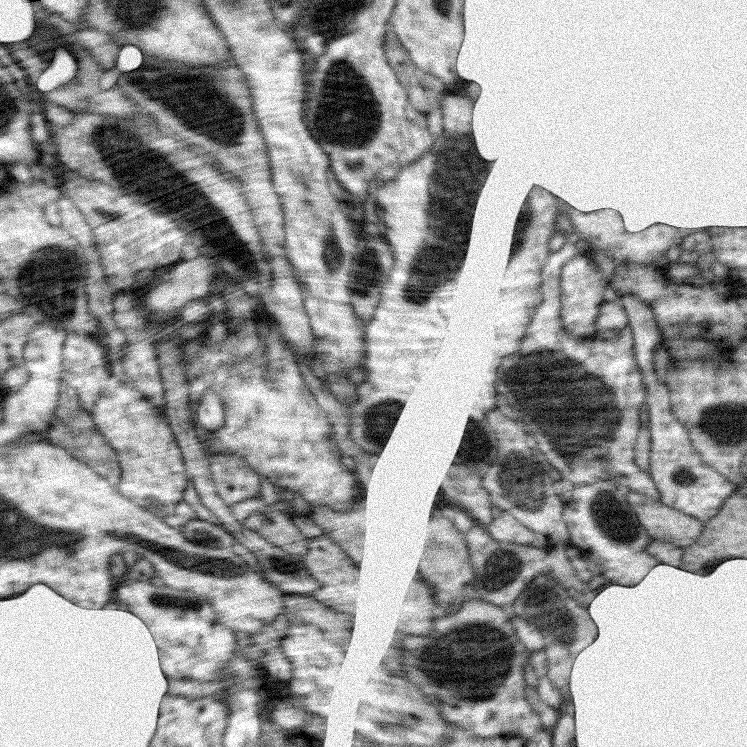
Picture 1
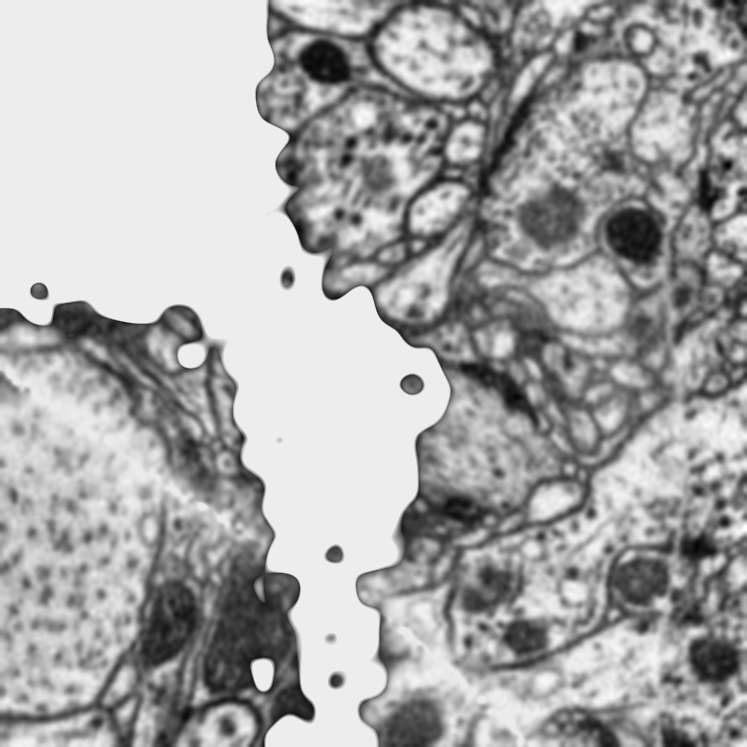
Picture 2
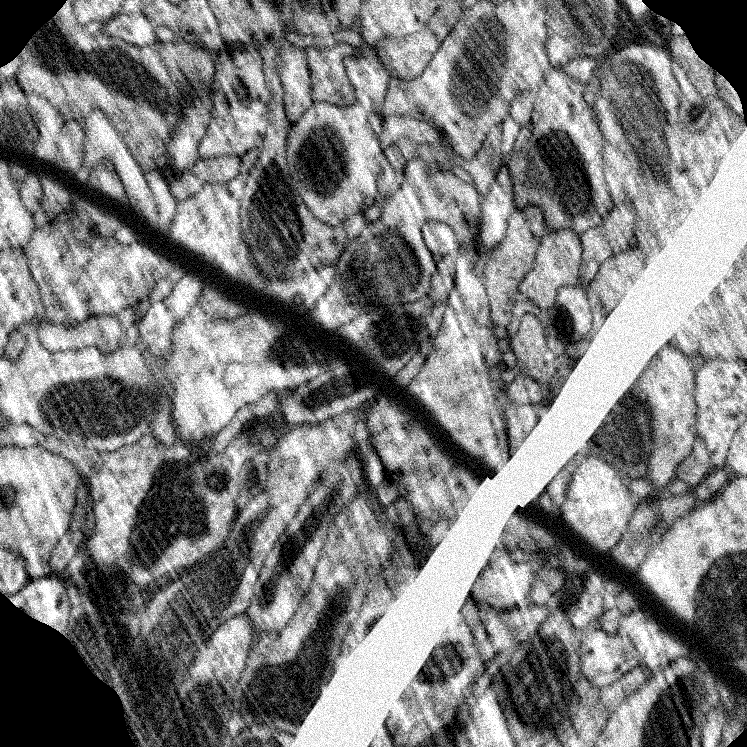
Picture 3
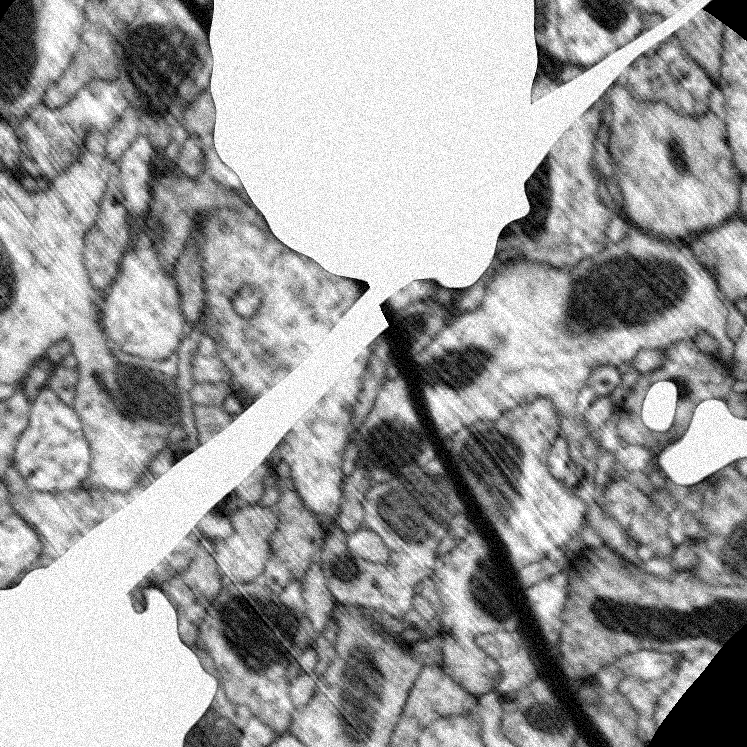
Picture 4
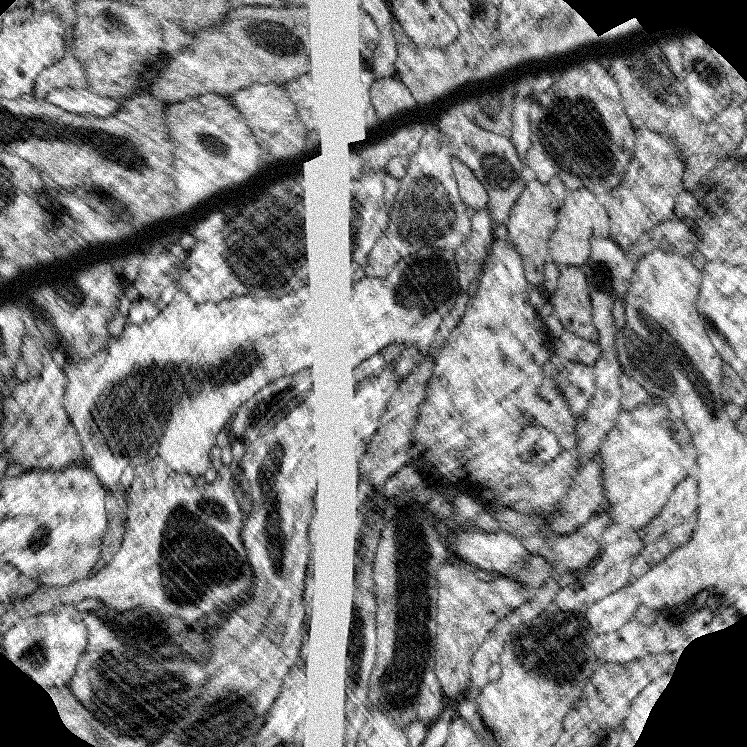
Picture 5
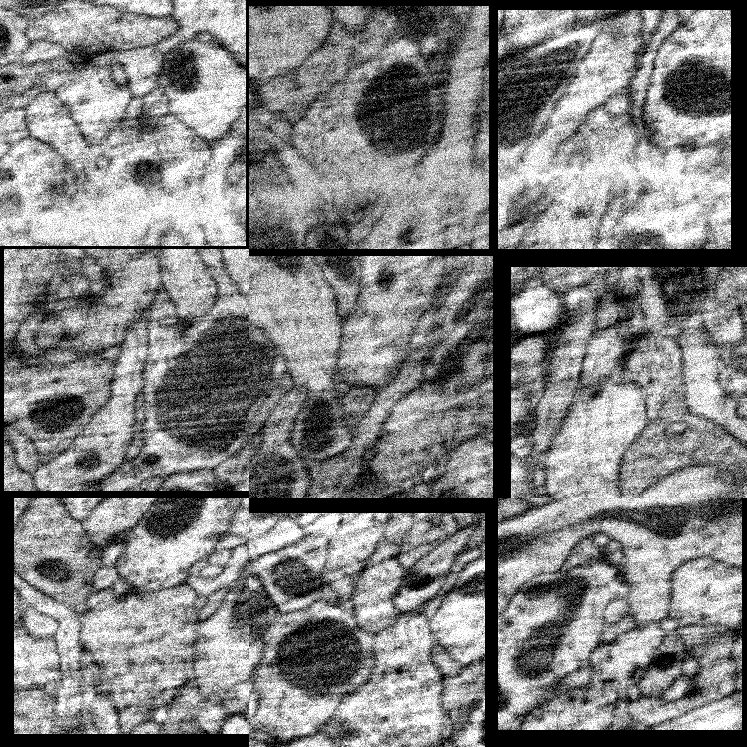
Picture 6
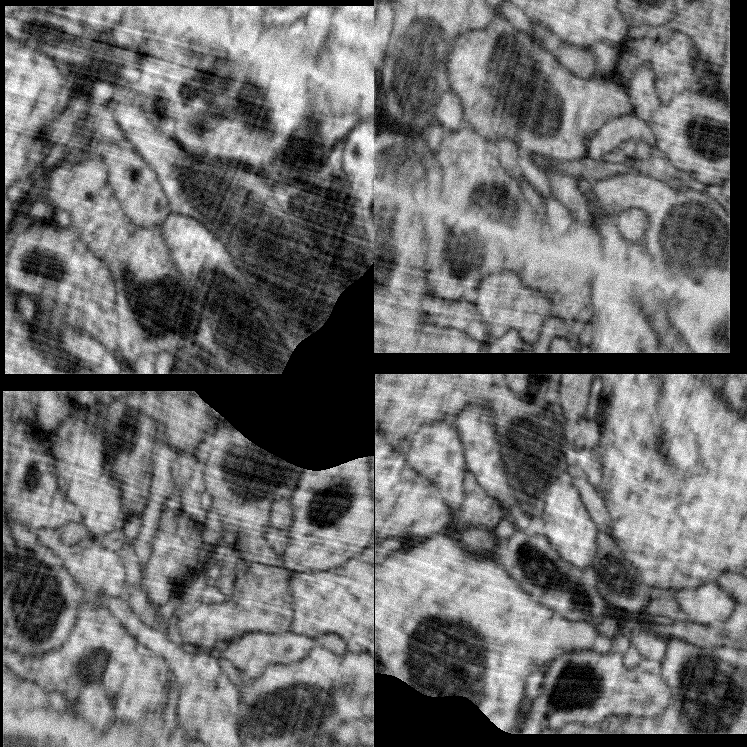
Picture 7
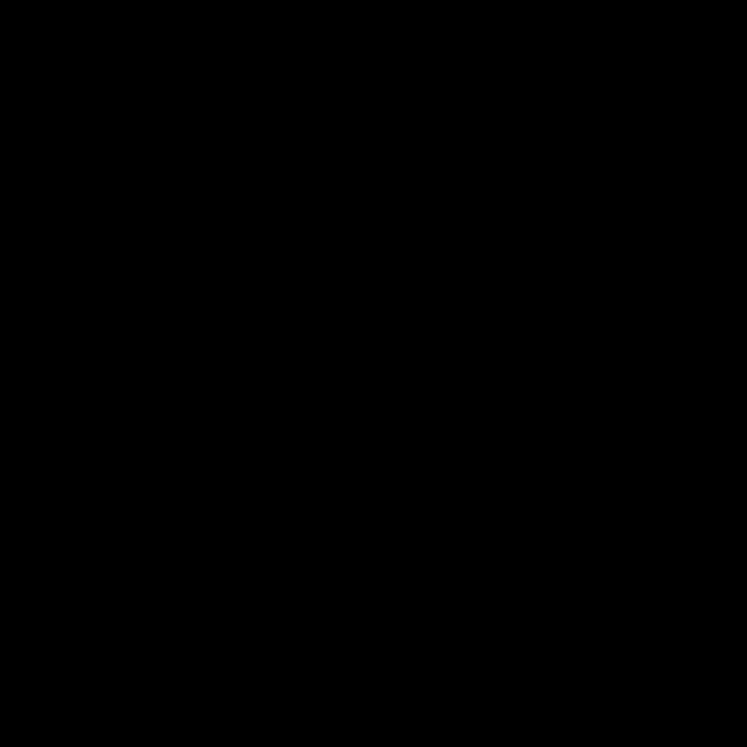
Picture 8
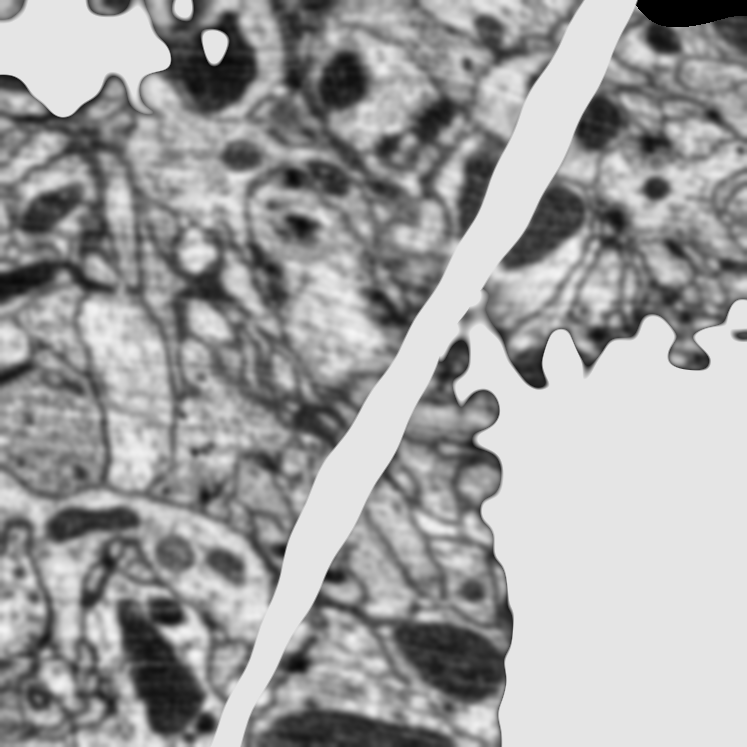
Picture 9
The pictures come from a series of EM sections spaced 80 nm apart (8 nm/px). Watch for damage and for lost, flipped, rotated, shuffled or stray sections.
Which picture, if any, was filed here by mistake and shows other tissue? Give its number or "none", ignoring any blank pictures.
2

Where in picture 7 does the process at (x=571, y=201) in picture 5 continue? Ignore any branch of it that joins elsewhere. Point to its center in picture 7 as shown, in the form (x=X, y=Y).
(x=504, y=303)

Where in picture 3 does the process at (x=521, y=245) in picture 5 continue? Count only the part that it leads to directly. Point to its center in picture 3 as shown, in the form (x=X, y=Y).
(x=508, y=264)

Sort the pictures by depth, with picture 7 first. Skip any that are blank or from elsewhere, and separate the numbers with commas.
7, 3, 4, 5, 1, 6, 9

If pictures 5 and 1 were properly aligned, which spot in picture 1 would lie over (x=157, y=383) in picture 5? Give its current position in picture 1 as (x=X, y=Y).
(x=460, y=226)

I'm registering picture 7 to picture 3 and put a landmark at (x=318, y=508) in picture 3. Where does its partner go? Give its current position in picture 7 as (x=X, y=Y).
(x=105, y=144)

